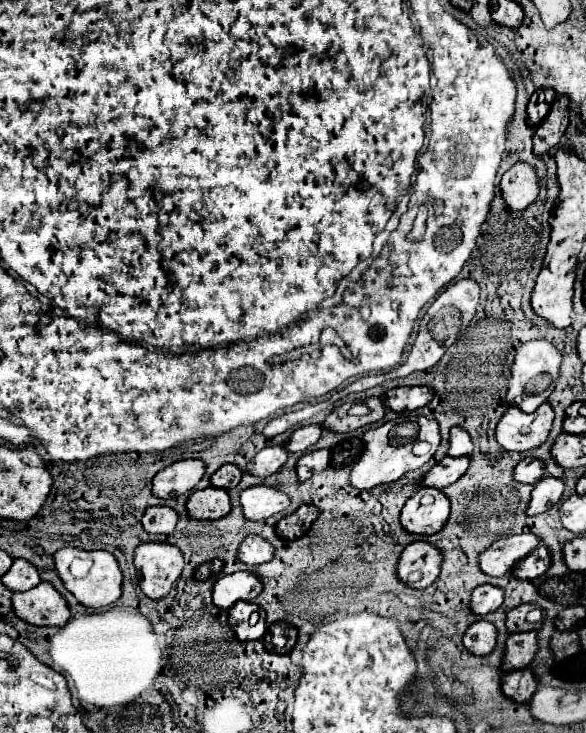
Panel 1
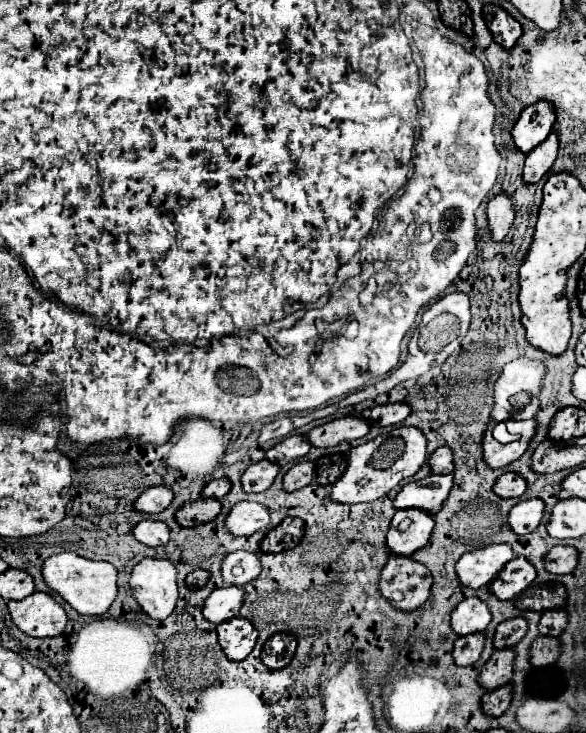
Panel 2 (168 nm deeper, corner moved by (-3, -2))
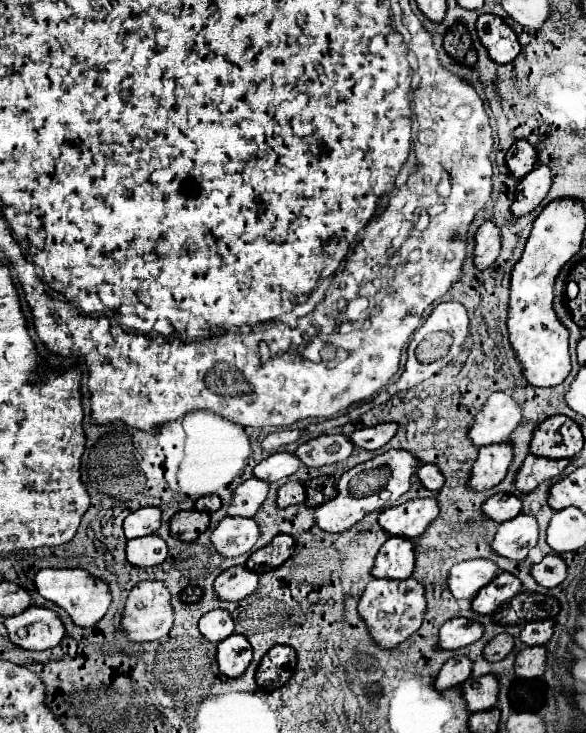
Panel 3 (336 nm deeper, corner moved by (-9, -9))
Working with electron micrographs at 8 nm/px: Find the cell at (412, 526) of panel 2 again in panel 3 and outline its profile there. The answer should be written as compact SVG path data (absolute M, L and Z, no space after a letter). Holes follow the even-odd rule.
M389 537L375 561L373 577L387 579L407 579L415 569L415 539L409 537Z

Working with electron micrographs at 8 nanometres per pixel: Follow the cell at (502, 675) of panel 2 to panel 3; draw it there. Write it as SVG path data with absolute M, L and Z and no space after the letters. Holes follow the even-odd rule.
M493 673L463 683L463 697L467 701L469 711L485 711L493 707L499 699L499 691L501 691L501 683L499 677Z

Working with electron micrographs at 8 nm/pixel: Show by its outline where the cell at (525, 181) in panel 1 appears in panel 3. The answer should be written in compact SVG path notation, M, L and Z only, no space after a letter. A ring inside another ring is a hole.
M485 221L475 235L475 265L487 269L501 253L501 231L493 221Z

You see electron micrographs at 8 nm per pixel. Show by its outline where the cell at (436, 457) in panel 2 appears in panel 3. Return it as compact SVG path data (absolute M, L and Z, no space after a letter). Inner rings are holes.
M425 463L425 465L421 465L421 469L419 469L417 475L419 475L423 487L427 487L427 489L431 489L431 491L441 489L441 485L445 483L443 473L441 473L439 467L433 465L433 463Z

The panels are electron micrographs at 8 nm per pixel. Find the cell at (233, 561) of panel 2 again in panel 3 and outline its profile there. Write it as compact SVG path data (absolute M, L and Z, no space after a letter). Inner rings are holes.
M235 565L225 569L215 579L215 591L225 601L241 601L249 597L259 585L259 575L247 565Z

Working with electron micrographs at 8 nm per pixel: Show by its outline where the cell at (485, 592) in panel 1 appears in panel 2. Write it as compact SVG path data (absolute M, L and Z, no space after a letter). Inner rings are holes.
M467 598L457 604L451 612L451 628L457 636L467 636L475 632L483 632L491 622L491 612L487 604L479 598Z

